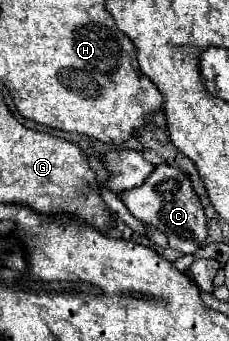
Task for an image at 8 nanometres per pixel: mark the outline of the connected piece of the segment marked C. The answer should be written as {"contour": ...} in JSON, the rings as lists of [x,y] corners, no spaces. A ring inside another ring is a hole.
{"contour":[[[165,163],[155,165],[151,177],[147,177],[143,185],[121,193],[121,201],[137,219],[165,233],[169,239],[169,247],[173,247],[183,255],[195,253],[195,249],[207,237],[207,221],[205,221],[205,213],[199,203],[199,197],[195,195],[189,177],[173,165],[165,165]]]}

